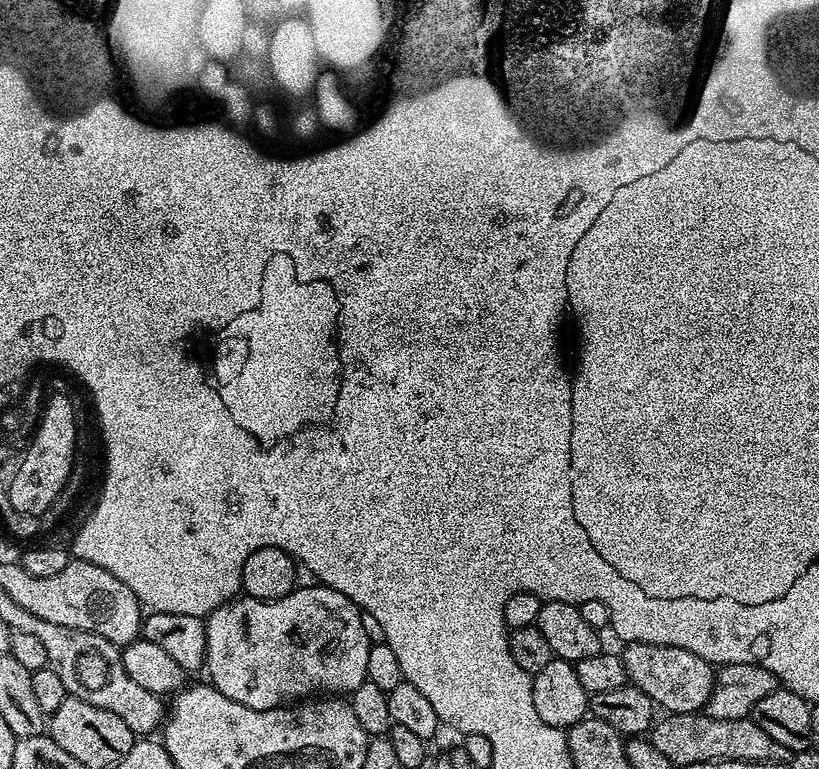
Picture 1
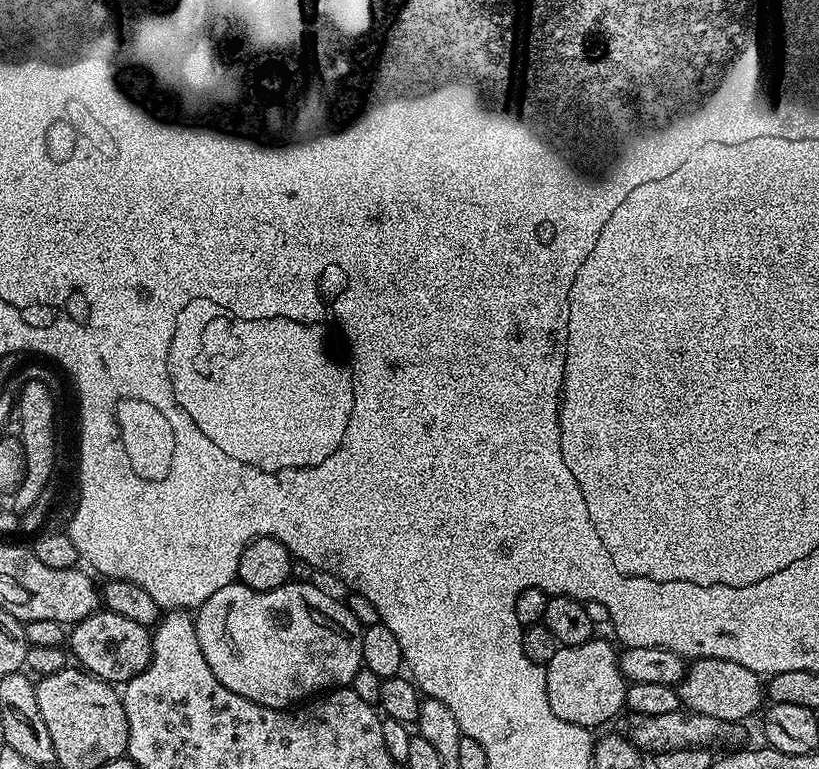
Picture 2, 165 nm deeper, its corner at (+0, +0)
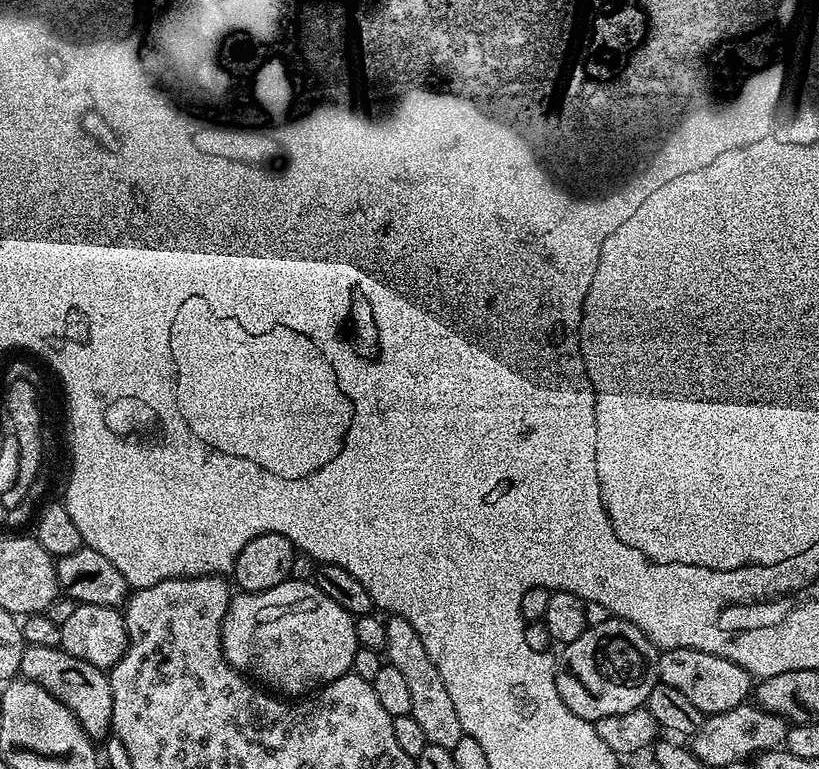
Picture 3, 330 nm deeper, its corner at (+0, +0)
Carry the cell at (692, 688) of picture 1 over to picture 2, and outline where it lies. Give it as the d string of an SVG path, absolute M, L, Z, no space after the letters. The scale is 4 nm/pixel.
M722 658L692 660L687 665L678 691L681 705L689 712L701 712L734 724L744 722L756 711L757 715L766 700L766 684L758 673L746 670L746 666L738 666L738 662L726 662Z

